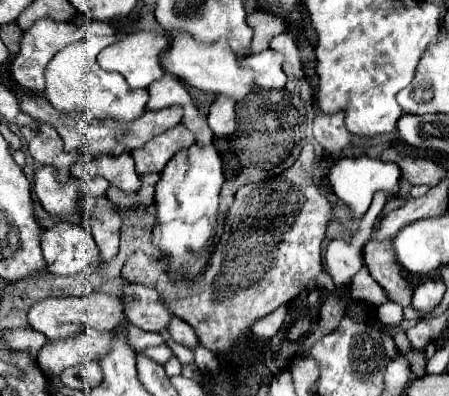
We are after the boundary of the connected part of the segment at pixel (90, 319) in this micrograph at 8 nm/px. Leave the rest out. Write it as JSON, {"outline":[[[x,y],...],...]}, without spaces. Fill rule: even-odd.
{"outline":[[[94,292],[82,298],[46,298],[42,302],[36,302],[32,310],[28,312],[28,322],[34,330],[42,332],[46,338],[74,338],[76,334],[94,328],[94,330],[114,330],[116,326],[128,324],[124,316],[124,304],[120,296],[114,294],[102,294]]]}

